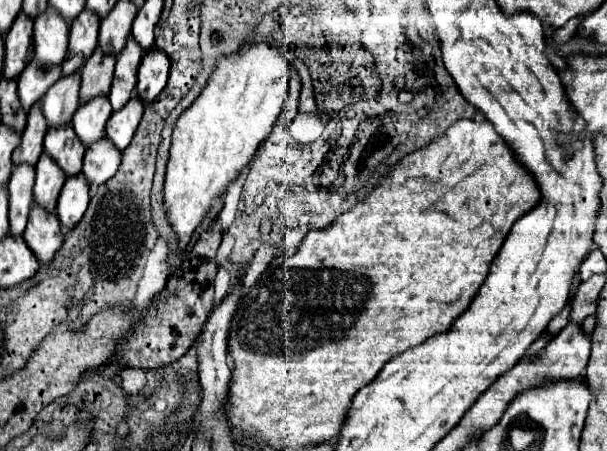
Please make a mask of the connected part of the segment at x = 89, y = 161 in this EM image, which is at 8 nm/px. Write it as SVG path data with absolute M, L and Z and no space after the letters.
M103 136L85 150L83 174L87 176L91 186L105 184L105 180L109 180L117 172L119 162L121 162L121 152L107 136Z

